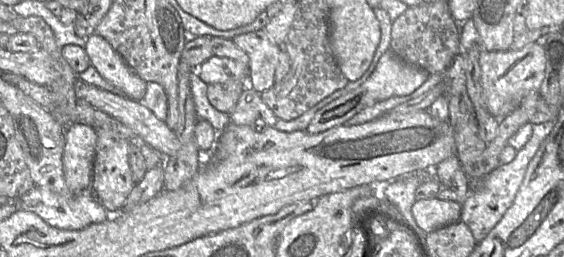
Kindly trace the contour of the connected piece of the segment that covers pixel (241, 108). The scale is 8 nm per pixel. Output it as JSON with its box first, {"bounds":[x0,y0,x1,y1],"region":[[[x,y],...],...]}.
{"bounds":[229,86,278,128],"region":[[[245,86],[229,118],[232,124],[248,125],[252,128],[260,125],[274,127],[278,120],[273,111],[263,102],[260,93],[250,86]]]}

